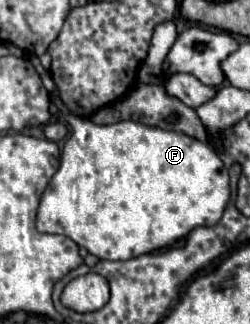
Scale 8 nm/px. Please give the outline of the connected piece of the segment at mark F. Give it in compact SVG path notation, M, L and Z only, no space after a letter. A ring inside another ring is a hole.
M33 57L32 63L53 103L73 130L71 138L65 142L61 166L41 196L37 210L39 232L65 234L103 260L129 260L171 246L197 226L215 226L221 220L229 202L229 172L211 144L199 142L187 134L151 128L133 120L101 126L87 118L71 118L71 114L63 110L63 102L50 73L42 67L38 57Z

